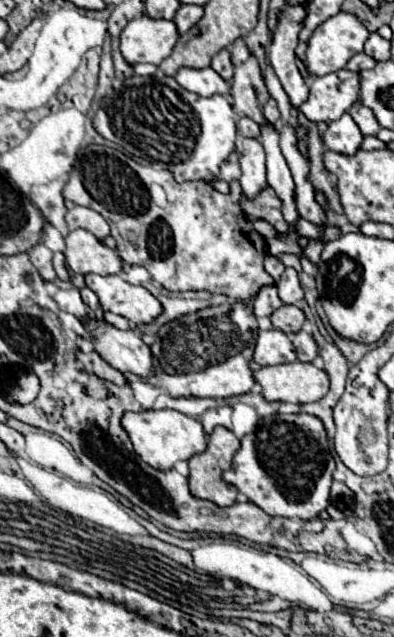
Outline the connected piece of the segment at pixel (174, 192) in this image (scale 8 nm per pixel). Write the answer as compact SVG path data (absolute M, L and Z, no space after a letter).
M89 145L79 151L79 161L71 171L69 183L63 189L63 197L71 199L75 205L89 207L103 215L111 225L111 237L117 241L119 257L129 265L145 267L151 277L167 291L205 289L249 301L249 297L255 295L261 287L273 283L273 277L263 267L267 257L265 237L255 231L255 219L245 215L241 209L241 185L237 181L231 183L231 191L225 195L215 191L205 181L177 183L171 171L143 167L125 153L111 147Z

